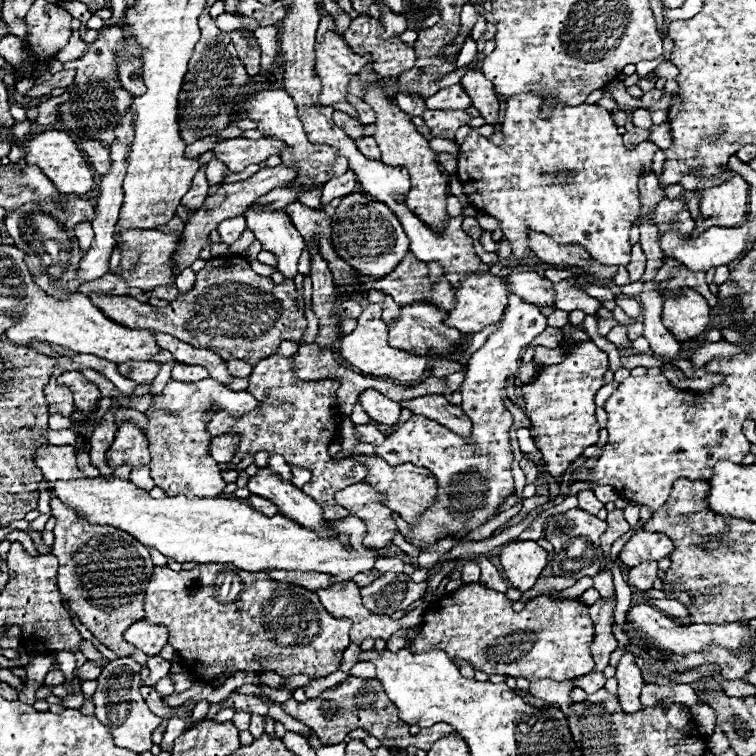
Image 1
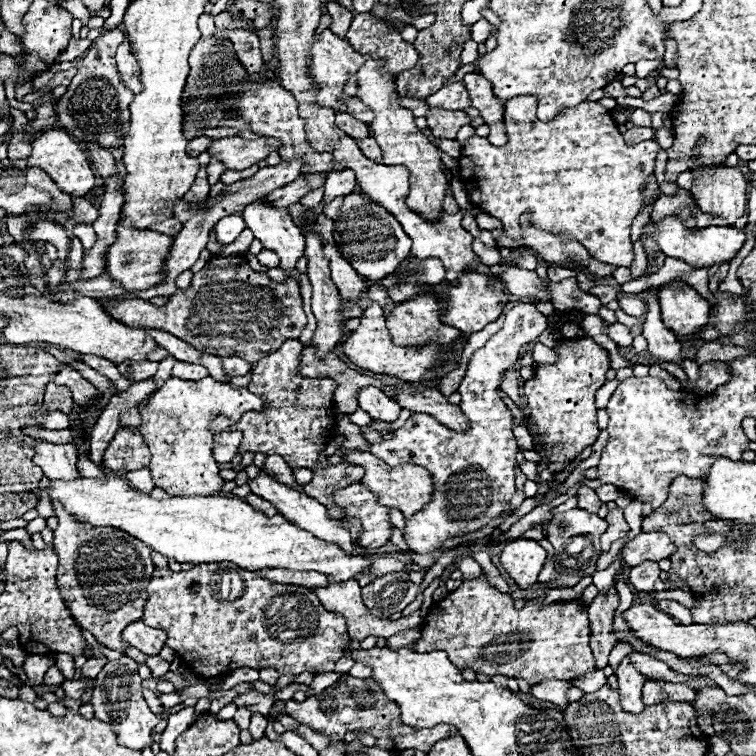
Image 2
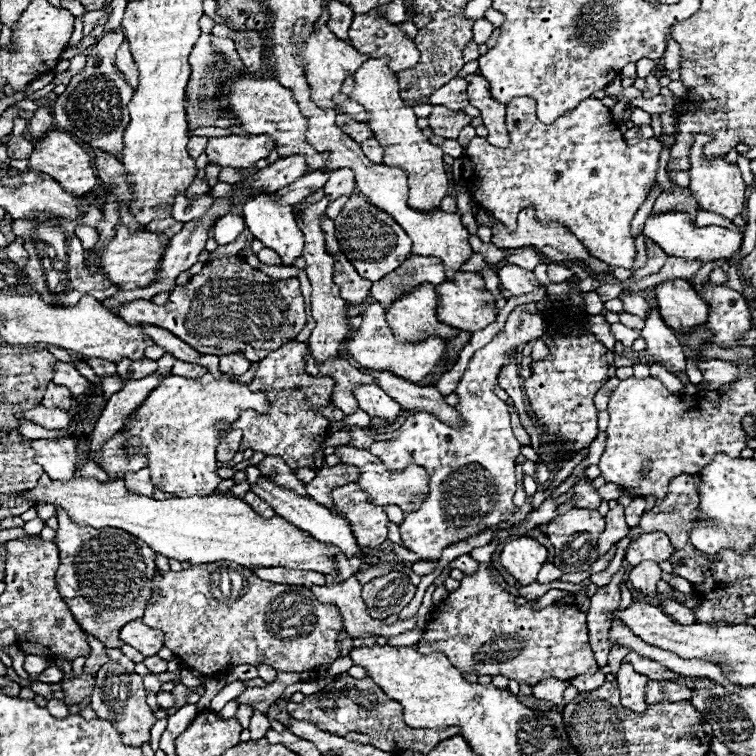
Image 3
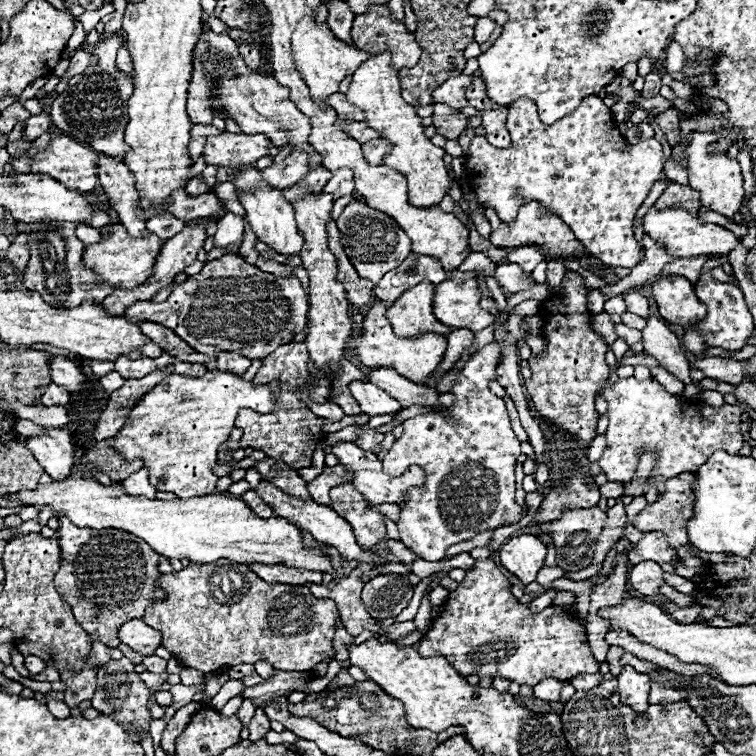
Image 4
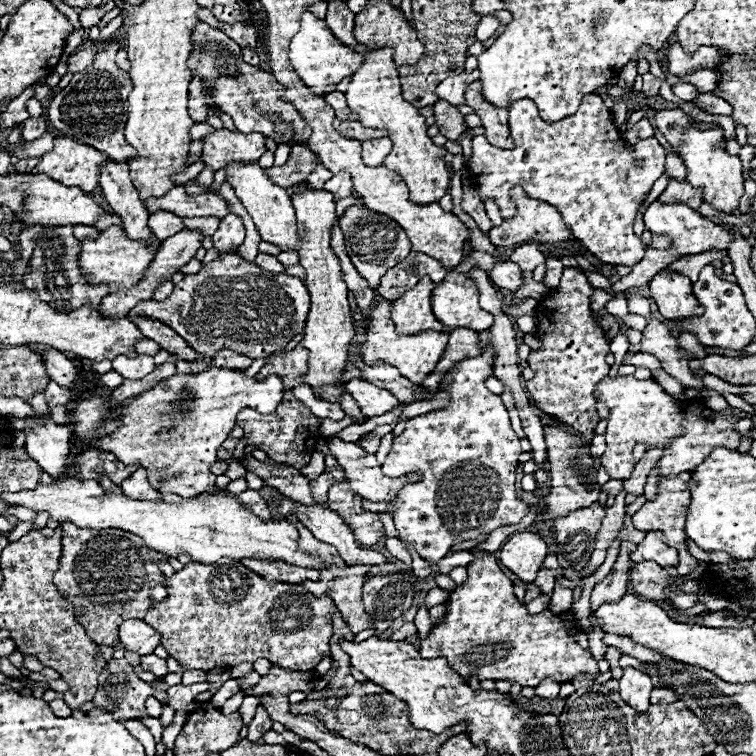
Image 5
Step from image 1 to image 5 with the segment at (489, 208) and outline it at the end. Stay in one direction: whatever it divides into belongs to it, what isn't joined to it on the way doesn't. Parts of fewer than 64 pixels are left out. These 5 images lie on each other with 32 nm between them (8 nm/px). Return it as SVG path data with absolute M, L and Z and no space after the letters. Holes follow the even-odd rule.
M596 93L584 96L578 112L558 122L544 122L538 116L534 100L522 98L508 108L508 126L516 144L512 149L491 145L485 135L472 139L468 170L470 182L478 188L482 200L496 200L502 216L512 216L510 188L522 186L530 198L556 206L574 238L584 242L584 248L602 262L616 266L634 266L640 262L648 246L640 242L632 226L640 200L664 172L664 148L660 142L646 138L630 150L610 110L604 108L602 98ZM636 160L642 160L640 166Z

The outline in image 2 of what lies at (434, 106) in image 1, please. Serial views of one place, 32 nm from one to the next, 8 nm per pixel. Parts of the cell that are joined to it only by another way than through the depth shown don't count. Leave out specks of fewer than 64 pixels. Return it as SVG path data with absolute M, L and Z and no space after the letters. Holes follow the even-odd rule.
M462 80L442 86L430 98L426 98L430 108L444 108L444 110L464 110L470 106L470 98L466 94L466 84Z

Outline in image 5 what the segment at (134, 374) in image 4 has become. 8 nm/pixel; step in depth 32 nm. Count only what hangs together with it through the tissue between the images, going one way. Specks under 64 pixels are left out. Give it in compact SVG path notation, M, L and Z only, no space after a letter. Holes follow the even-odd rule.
M138 354L138 358L116 358L112 362L114 370L122 374L122 378L144 378L146 374L150 374L150 370L154 370L154 358L146 356L146 354Z

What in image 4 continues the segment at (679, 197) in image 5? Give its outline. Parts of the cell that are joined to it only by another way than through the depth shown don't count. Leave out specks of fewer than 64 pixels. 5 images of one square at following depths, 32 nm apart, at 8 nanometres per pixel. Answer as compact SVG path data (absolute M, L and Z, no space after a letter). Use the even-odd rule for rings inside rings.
M670 182L668 188L664 190L664 194L656 200L658 208L666 208L666 206L682 206L688 208L690 212L698 212L700 208L700 196L696 190L692 190L688 184L676 184Z

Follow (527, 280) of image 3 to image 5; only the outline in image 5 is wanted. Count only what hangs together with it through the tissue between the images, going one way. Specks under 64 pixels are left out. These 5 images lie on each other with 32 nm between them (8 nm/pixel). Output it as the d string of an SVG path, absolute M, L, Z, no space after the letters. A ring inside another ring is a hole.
M504 260L494 262L494 268L488 272L488 276L498 288L506 288L514 292L522 286L522 270L514 262L504 262Z

